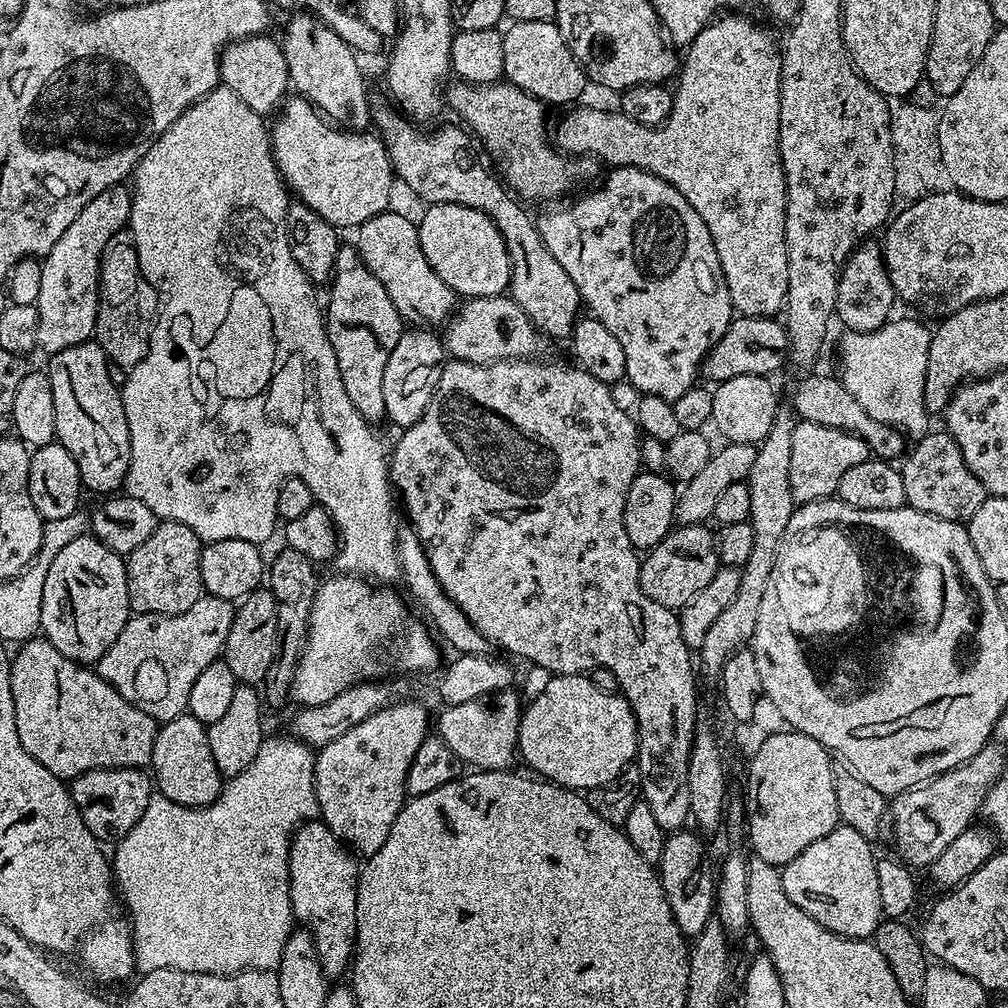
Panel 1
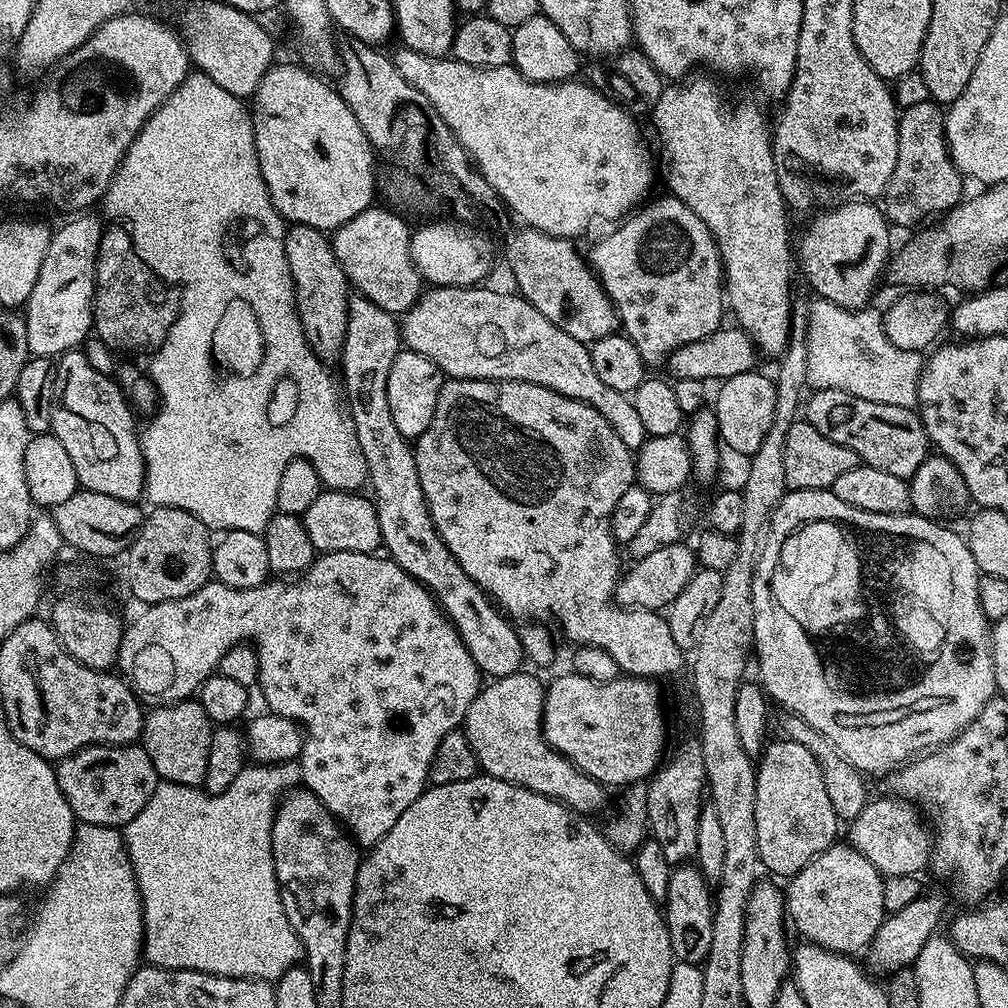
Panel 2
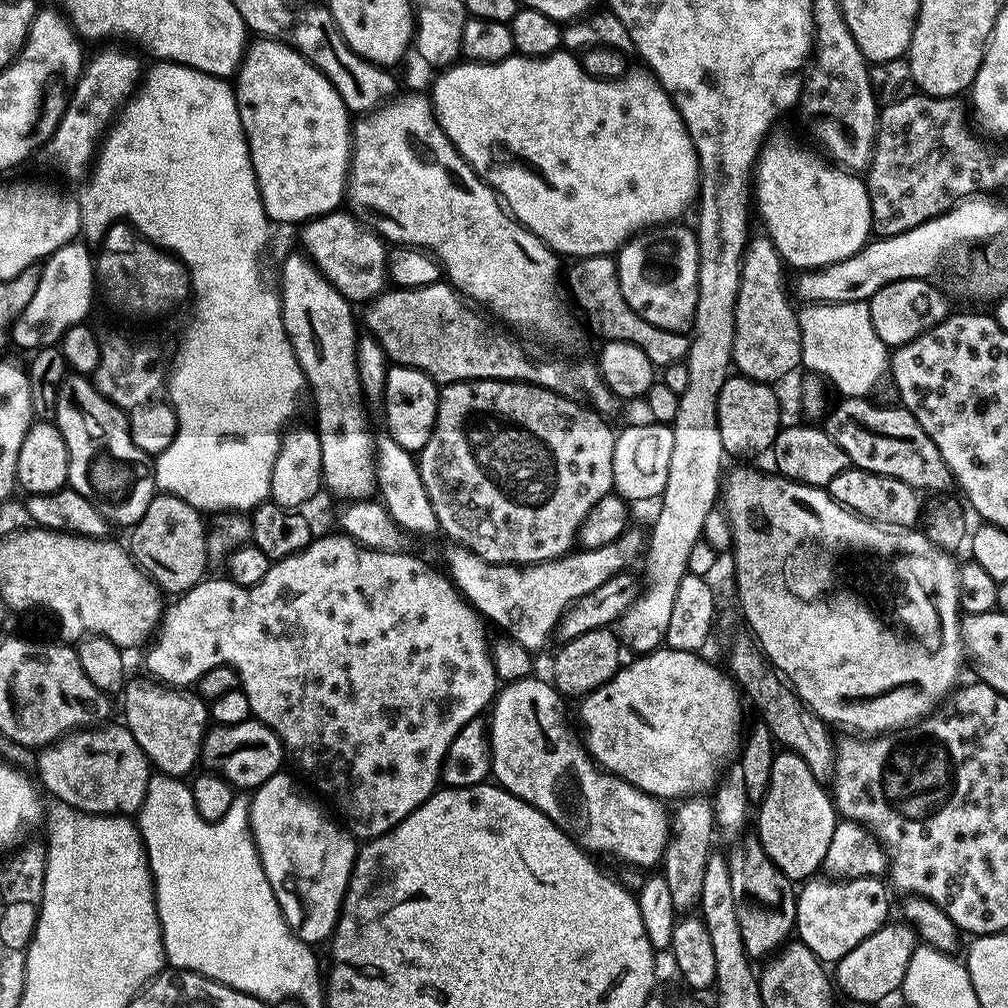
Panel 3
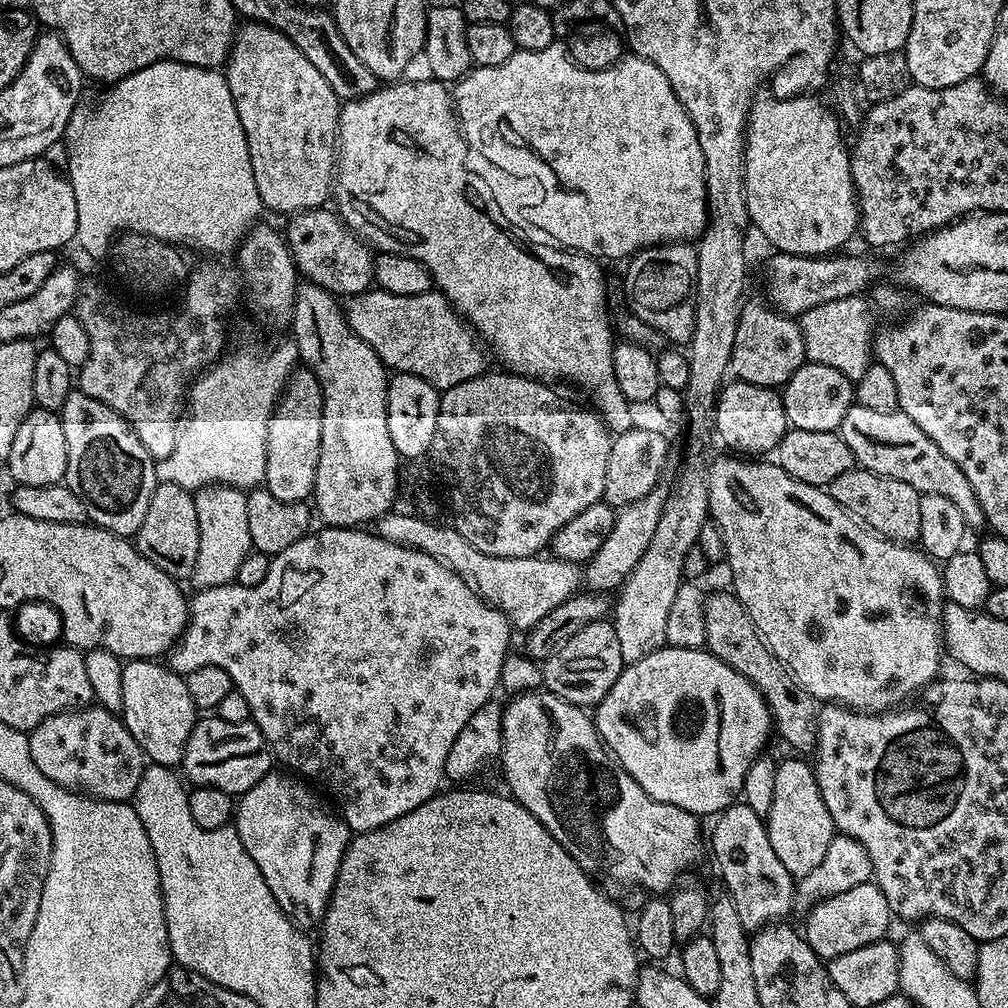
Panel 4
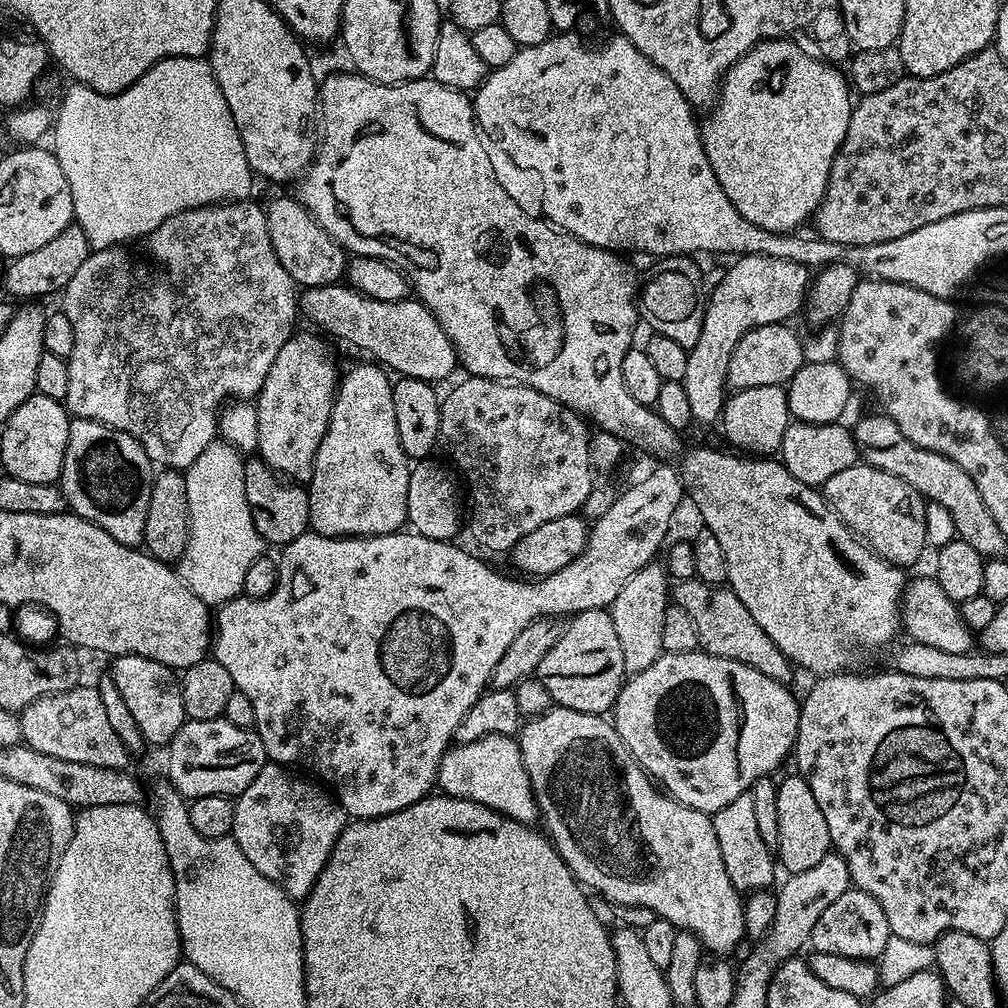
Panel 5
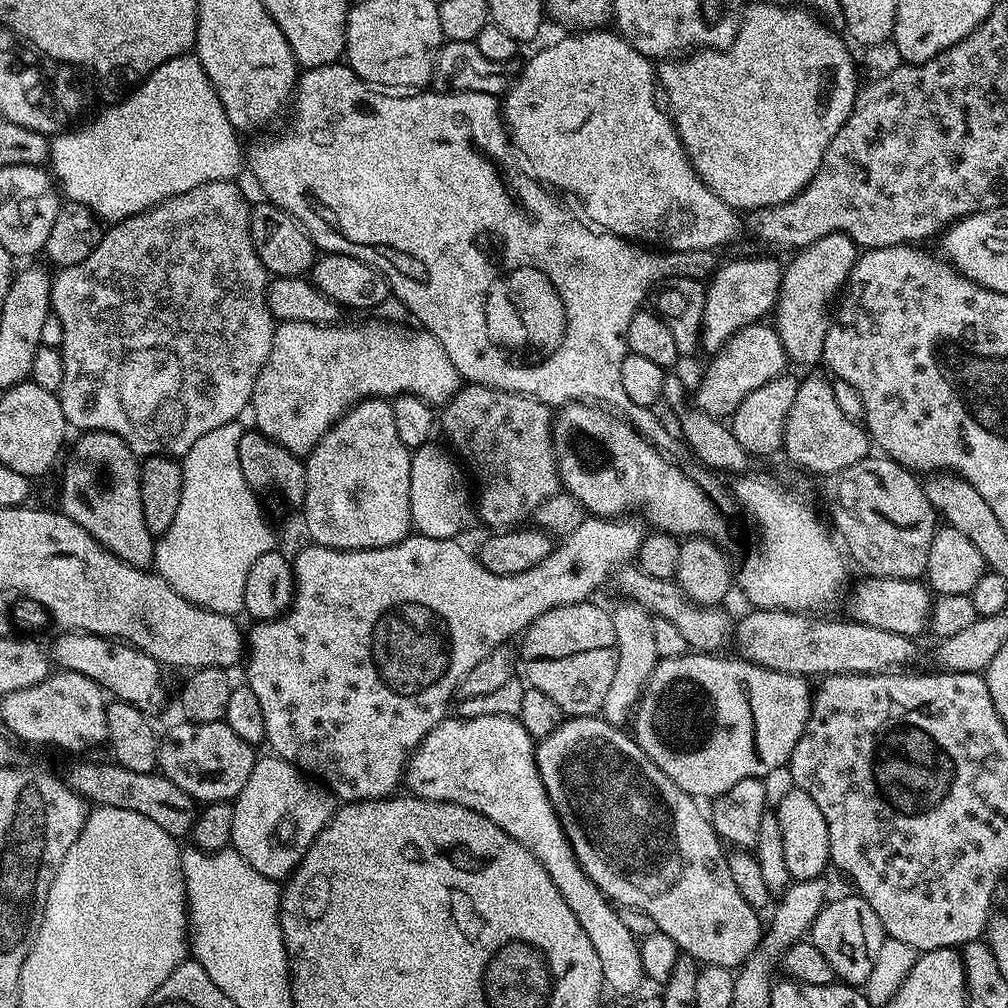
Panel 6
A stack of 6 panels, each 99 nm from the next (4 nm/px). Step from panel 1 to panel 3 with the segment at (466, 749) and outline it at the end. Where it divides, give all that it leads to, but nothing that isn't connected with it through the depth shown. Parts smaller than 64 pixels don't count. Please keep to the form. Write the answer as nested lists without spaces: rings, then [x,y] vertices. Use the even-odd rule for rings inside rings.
[[[535,675],[525,676],[523,680],[513,680],[505,683],[503,687],[497,691],[491,705],[490,713],[492,712],[492,721],[487,721],[486,727],[488,730],[488,748],[492,752],[492,771],[495,783],[501,788],[506,789],[510,794],[514,794],[518,798],[522,798],[526,802],[530,802],[530,806],[534,806],[538,810],[542,810],[542,814],[546,814],[546,818],[550,818],[550,822],[554,822],[561,828],[571,840],[576,841],[581,848],[589,853],[597,854],[596,852],[613,852],[620,860],[625,860],[628,864],[641,864],[642,867],[648,868],[651,864],[659,865],[664,858],[664,847],[668,844],[668,834],[670,831],[670,818],[666,813],[659,799],[655,796],[649,796],[643,792],[641,788],[636,788],[633,784],[627,784],[620,776],[616,776],[612,772],[606,772],[591,756],[588,755],[587,748],[579,739],[572,737],[567,726],[564,725],[564,712],[560,709],[560,700],[562,701],[561,693],[557,692],[555,687],[547,679],[536,680]]]

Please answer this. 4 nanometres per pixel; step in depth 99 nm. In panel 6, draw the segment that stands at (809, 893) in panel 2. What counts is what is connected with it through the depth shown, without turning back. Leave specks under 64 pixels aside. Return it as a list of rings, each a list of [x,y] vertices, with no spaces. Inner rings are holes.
[[[858,894],[851,895],[841,900],[829,899],[825,903],[824,909],[812,921],[810,939],[818,950],[822,950],[822,958],[830,962],[843,983],[863,986],[874,970],[874,962],[878,962],[878,954],[884,952],[886,937],[882,922],[878,922],[878,914],[874,914],[870,902]]]

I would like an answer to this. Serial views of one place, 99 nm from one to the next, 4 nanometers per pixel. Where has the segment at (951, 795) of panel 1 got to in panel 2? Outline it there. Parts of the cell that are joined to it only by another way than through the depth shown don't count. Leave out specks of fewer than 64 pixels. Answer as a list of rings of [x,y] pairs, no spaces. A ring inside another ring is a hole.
[[[869,799],[866,807],[847,825],[847,843],[869,860],[883,877],[916,876],[930,864],[934,840],[929,825],[911,800],[887,799]]]

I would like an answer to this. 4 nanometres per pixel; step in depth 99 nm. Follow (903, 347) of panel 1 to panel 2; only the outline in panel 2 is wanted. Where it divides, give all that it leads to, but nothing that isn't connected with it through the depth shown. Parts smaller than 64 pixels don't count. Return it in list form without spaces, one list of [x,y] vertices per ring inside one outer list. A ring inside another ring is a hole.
[[[819,298],[814,302],[807,311],[807,385],[814,390],[845,390],[855,397],[882,402],[883,405],[915,407],[924,358],[919,352],[902,350],[890,342],[884,328],[883,311],[876,310],[874,306],[850,311]]]

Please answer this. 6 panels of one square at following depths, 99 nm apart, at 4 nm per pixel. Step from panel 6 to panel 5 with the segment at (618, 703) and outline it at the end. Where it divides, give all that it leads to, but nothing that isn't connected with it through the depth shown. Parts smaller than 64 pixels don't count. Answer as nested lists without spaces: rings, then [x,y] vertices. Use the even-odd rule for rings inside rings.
[[[660,562],[642,566],[614,598],[611,606],[614,630],[618,633],[619,645],[622,646],[625,673],[631,674],[654,666],[654,662],[664,652],[662,642],[662,622],[666,622],[666,610],[670,603],[670,577]]]

